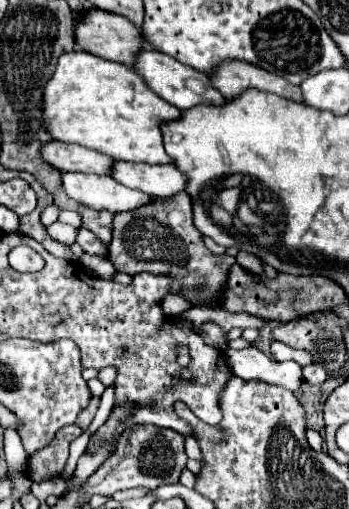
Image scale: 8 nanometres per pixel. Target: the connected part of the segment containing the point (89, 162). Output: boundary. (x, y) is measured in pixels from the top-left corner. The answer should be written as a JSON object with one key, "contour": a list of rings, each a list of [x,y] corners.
{"contour":[[[52,141],[42,147],[42,157],[60,171],[80,171],[80,173],[98,173],[98,175],[112,175],[114,159],[100,151],[76,145],[76,143],[62,143]]]}

